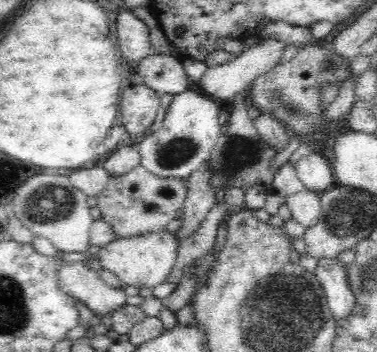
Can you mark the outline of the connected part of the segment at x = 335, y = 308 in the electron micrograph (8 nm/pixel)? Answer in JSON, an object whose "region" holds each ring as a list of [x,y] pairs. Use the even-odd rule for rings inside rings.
{"region":[[[323,258],[318,260],[314,271],[323,288],[324,298],[328,301],[332,318],[338,321],[350,316],[355,307],[354,295],[346,279],[346,266],[338,259]]]}

